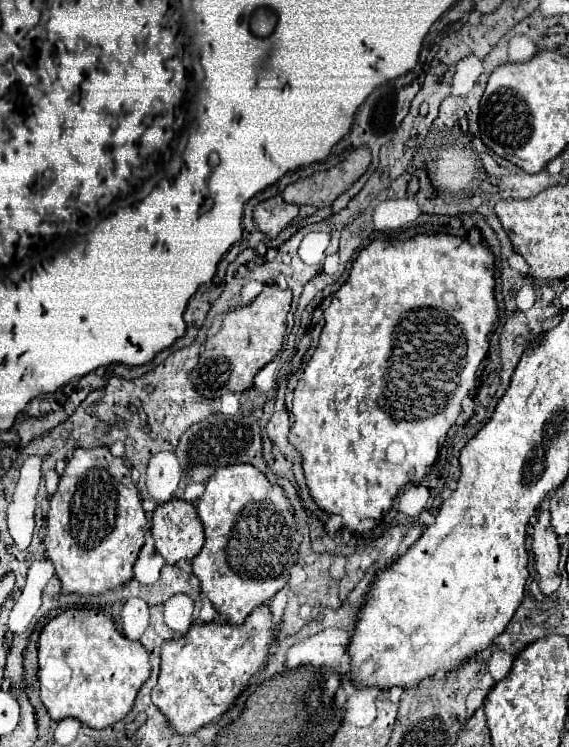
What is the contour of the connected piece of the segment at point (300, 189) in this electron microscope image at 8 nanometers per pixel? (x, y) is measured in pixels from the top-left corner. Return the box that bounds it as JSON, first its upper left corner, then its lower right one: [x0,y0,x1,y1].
[281,146,371,208]

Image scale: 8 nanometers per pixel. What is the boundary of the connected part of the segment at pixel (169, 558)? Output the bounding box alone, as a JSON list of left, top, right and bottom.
[151,500,205,564]

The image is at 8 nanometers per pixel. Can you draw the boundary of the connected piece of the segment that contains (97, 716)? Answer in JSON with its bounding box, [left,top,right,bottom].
[37,608,151,728]

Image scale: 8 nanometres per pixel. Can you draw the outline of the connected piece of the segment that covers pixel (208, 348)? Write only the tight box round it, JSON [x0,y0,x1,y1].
[191,284,291,400]

